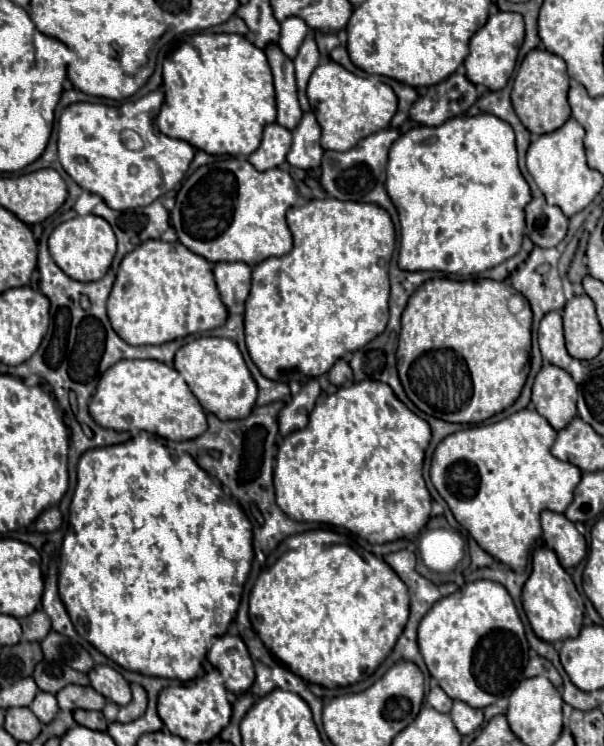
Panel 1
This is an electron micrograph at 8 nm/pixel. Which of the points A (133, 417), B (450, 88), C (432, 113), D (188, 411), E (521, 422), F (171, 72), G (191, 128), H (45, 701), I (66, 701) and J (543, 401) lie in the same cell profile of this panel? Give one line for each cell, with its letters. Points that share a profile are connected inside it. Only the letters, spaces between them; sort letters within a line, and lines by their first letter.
A D
B C
E
F G
H
I
J

